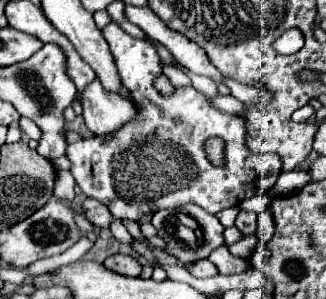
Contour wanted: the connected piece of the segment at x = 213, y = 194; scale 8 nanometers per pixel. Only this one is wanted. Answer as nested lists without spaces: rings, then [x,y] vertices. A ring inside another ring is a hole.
[[[111,21],[102,29],[111,46],[115,64],[123,84],[131,90],[137,102],[137,120],[123,126],[119,132],[105,136],[95,148],[95,138],[79,140],[67,146],[71,174],[87,198],[103,202],[115,218],[139,220],[161,208],[175,208],[185,202],[195,202],[207,212],[217,214],[223,208],[237,206],[245,198],[265,194],[275,184],[281,172],[281,158],[273,152],[261,154],[247,146],[247,124],[239,114],[227,114],[211,104],[211,98],[193,86],[179,86],[171,98],[163,98],[153,82],[161,76],[161,58],[157,48],[147,40],[129,36],[119,24]],[[209,136],[225,140],[225,166],[213,168],[203,152],[203,142]]]

